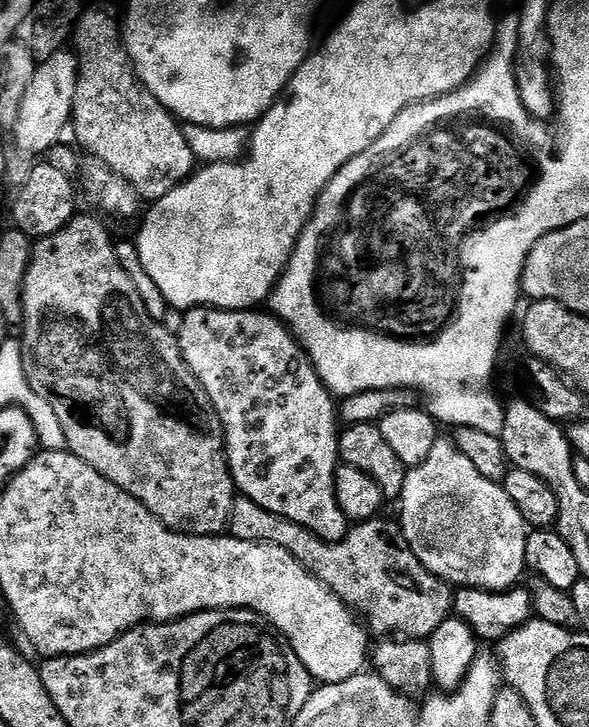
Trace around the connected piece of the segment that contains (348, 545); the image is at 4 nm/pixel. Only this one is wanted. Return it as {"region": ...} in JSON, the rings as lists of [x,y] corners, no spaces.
{"region":[[[240,498],[232,507],[230,532],[239,540],[273,544],[282,546],[282,550],[290,550],[310,574],[320,579],[353,613],[362,617],[373,637],[403,634],[408,638],[431,638],[434,630],[453,615],[453,585],[426,570],[426,566],[418,562],[414,550],[410,550],[399,523],[392,521],[391,524],[384,519],[357,524],[344,540],[329,542],[306,530],[306,526],[298,526],[298,522],[262,510],[258,502]]]}

